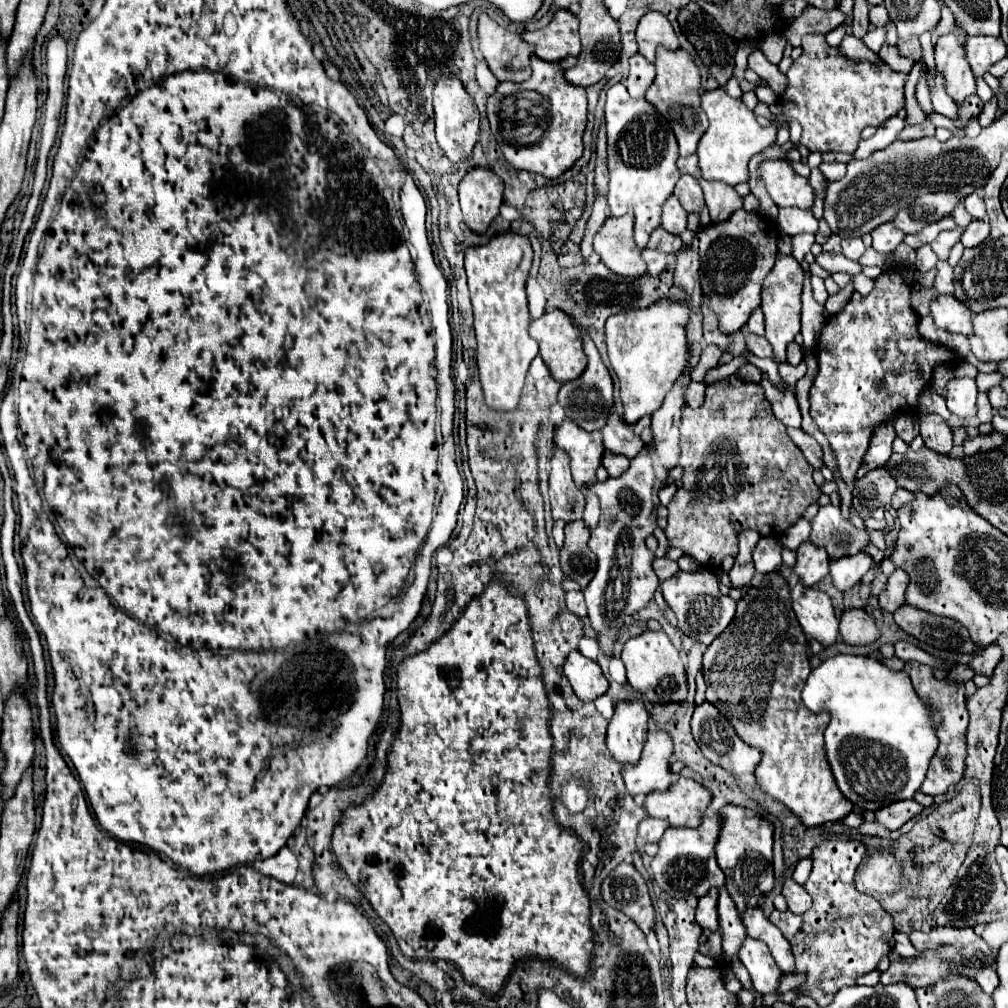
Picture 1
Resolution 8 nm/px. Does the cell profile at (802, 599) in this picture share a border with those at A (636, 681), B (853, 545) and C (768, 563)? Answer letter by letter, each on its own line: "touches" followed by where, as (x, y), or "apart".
A: apart
B: apart
C: apart

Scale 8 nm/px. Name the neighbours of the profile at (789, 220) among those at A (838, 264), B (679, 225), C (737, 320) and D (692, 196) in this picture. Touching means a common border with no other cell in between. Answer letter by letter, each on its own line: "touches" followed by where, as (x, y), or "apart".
A: apart
B: apart
C: touches (777, 227)
D: apart

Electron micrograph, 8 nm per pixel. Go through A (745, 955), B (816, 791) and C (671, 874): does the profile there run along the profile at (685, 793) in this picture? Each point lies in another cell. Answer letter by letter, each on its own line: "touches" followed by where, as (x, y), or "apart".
A: apart
B: apart
C: touches (690, 826)

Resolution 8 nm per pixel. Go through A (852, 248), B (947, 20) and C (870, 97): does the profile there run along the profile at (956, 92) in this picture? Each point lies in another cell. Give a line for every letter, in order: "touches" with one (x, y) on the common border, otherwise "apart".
A: apart
B: touches (946, 34)
C: apart

